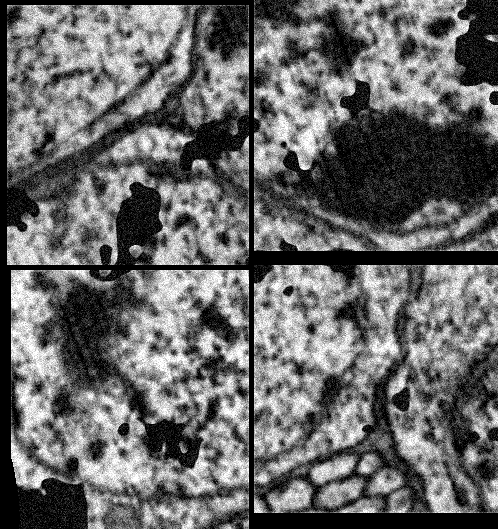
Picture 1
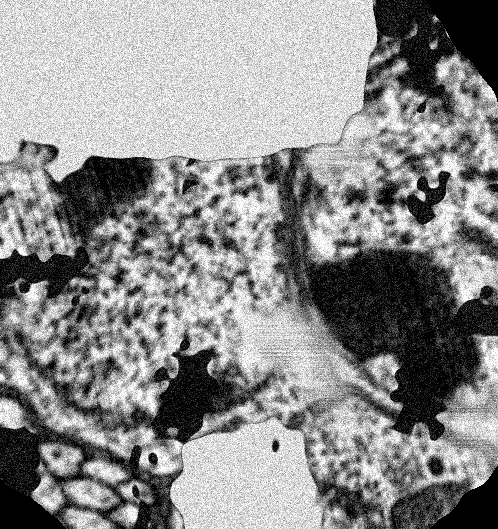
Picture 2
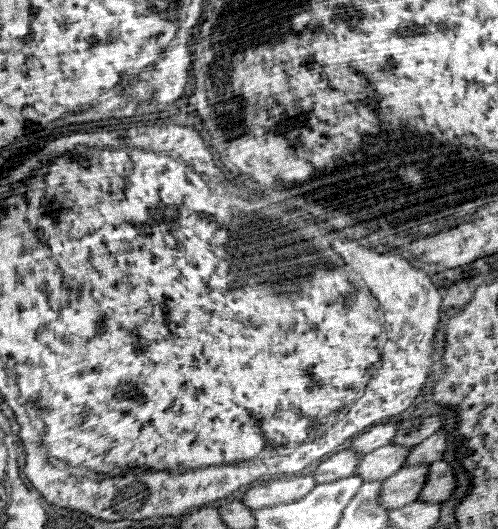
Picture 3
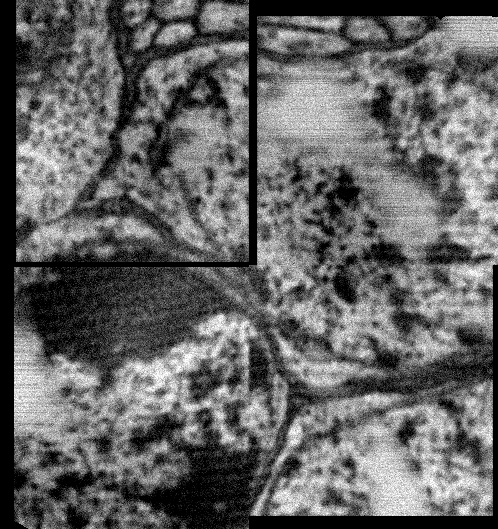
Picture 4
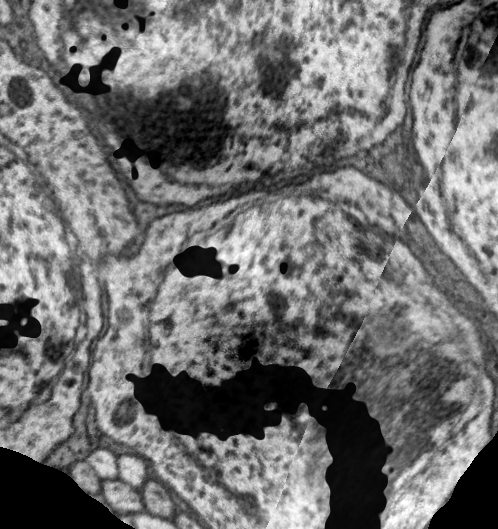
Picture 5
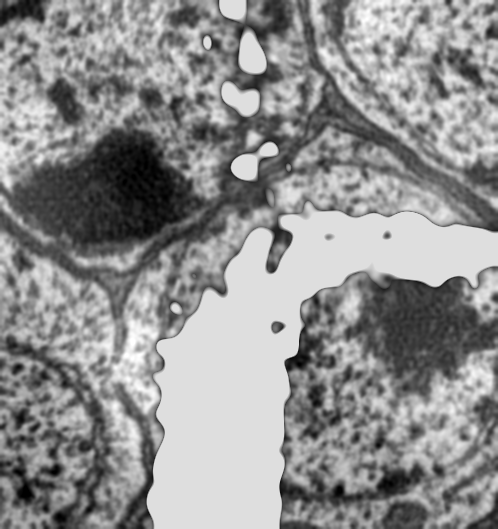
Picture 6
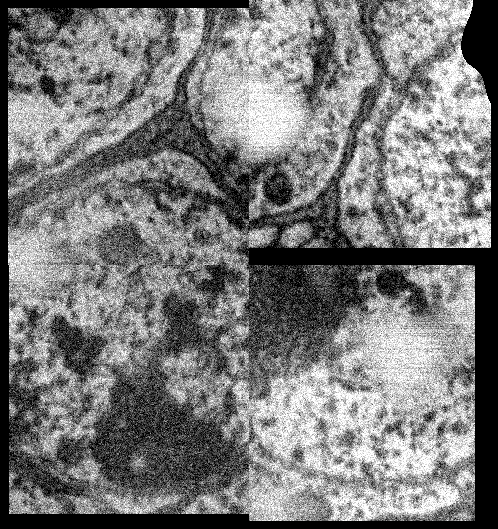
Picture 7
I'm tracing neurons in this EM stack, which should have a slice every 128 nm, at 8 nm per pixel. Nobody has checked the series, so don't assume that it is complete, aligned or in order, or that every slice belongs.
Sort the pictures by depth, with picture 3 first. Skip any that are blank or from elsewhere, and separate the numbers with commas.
3, 4, 1, 2, 6, 7, 5

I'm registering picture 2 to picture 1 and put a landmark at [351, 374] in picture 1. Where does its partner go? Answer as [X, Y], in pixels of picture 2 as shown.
[222, 417]

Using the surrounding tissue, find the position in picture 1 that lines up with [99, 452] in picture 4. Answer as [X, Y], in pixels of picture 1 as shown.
[381, 9]

